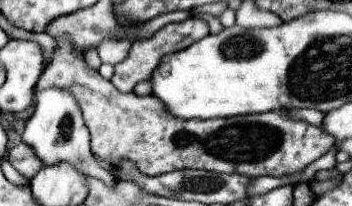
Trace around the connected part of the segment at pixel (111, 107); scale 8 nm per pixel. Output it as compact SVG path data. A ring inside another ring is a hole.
M65 35L55 39L53 59L47 65L45 73L41 75L37 83L37 91L47 87L63 87L63 89L67 87L75 95L83 111L87 129L91 133L91 151L95 155L99 155L109 165L131 161L137 165L137 169L143 175L147 173L161 175L173 169L207 169L207 171L249 171L249 177L261 177L261 175L279 177L279 175L303 171L309 163L325 155L335 145L335 139L329 133L325 133L321 127L309 125L307 121L291 119L287 109L257 113L257 115L243 115L243 117L215 117L207 121L199 121L199 119L181 121L179 117L171 117L171 113L167 113L167 107L155 95L139 97L135 93L119 93L111 85L111 81L103 79L99 71L93 71L85 63L83 55L75 49L71 39Z

